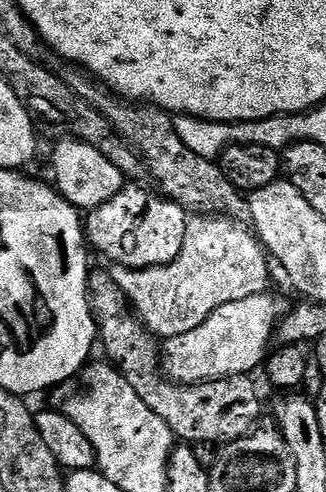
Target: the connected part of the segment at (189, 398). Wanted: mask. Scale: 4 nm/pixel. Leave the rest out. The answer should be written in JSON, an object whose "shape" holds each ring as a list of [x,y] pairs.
{"shape":[[[92,272],[89,277],[91,311],[95,315],[97,337],[101,349],[107,352],[106,360],[114,365],[123,377],[141,395],[143,402],[161,415],[176,438],[183,443],[213,443],[217,447],[241,439],[260,424],[259,412],[263,405],[250,376],[228,377],[222,381],[201,381],[198,385],[177,385],[168,381],[161,372],[161,345],[148,333],[137,317],[128,312],[127,296],[117,287],[110,272]]]}

